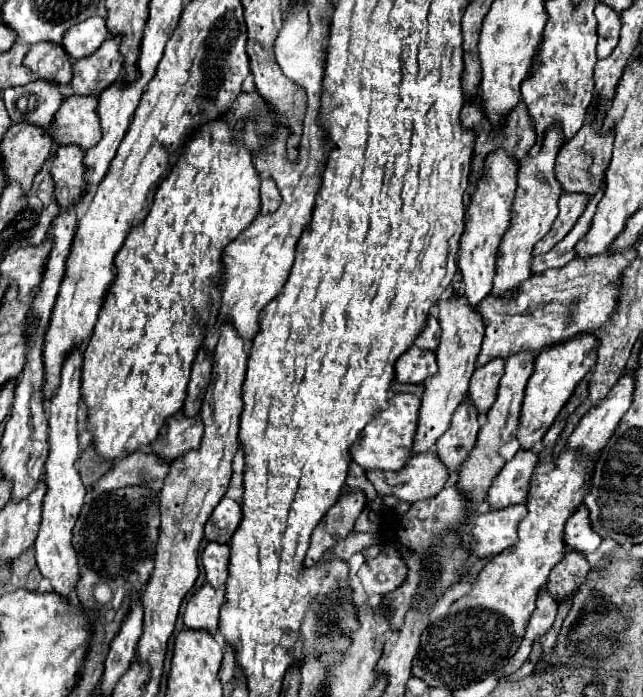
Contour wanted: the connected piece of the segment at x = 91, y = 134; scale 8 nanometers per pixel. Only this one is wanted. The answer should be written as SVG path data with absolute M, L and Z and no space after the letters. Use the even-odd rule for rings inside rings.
M71 95L63 99L55 113L55 125L47 131L61 145L79 145L91 149L101 141L101 119L97 113L95 95Z

